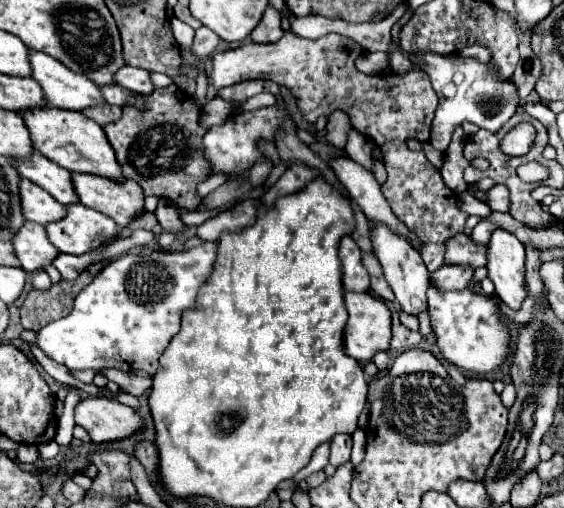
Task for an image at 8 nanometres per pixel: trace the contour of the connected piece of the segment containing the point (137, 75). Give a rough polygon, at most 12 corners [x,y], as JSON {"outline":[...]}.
{"outline":[[122,66],[114,82],[126,90],[148,94],[154,90],[146,70]]}

